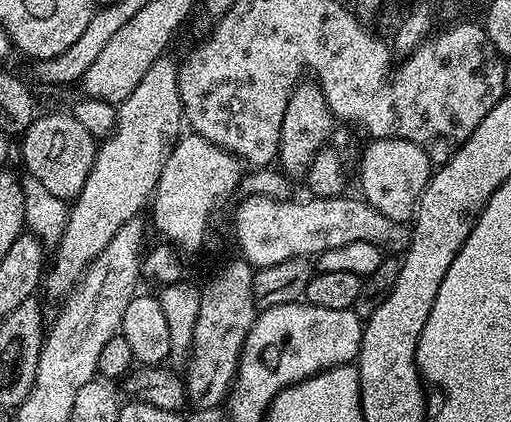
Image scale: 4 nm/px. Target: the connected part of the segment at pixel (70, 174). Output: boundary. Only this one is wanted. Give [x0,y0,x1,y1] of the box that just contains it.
[20,112,98,203]

